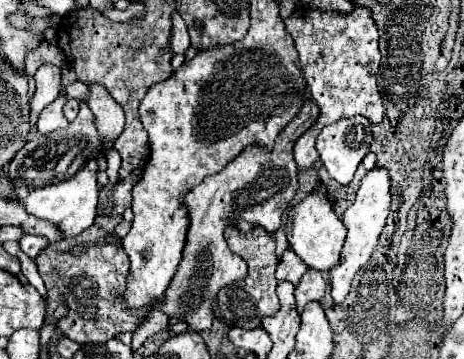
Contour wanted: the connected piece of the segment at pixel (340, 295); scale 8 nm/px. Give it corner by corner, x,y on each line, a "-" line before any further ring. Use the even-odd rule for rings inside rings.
384,167
370,169
362,179
362,185
356,193
356,201
346,209
346,213
342,217
342,221
348,229
348,237
346,237
346,243
342,247
340,263
334,269
330,269
330,279
332,279
332,291
330,293
332,293
332,299
336,305
340,305
346,299
346,295
350,291
352,277
370,259
370,255
378,243
378,237
386,225
390,201
392,201
392,197
390,197
390,173
388,173
388,169
384,169

